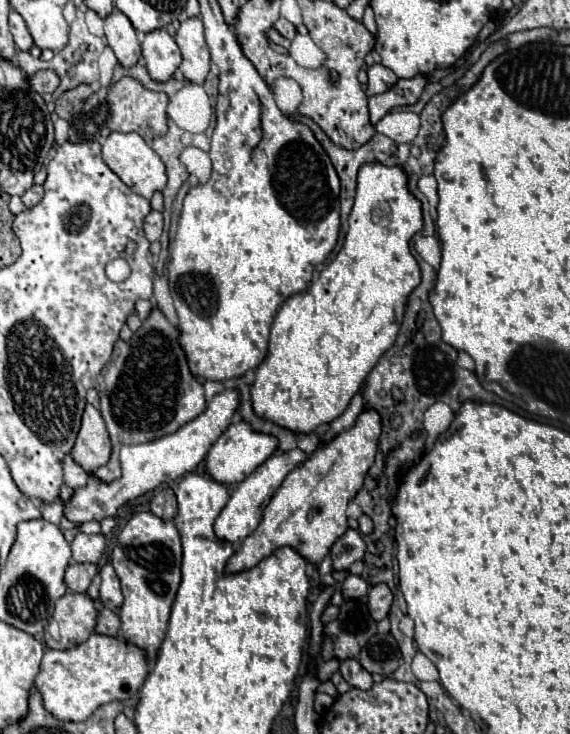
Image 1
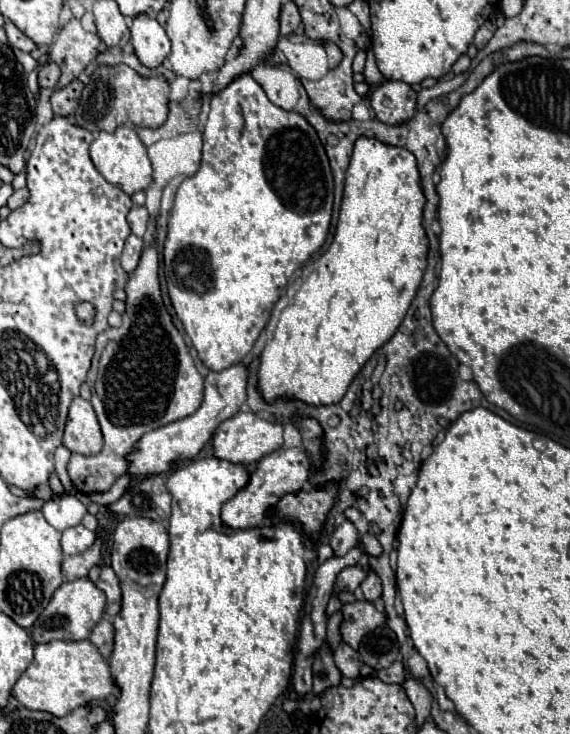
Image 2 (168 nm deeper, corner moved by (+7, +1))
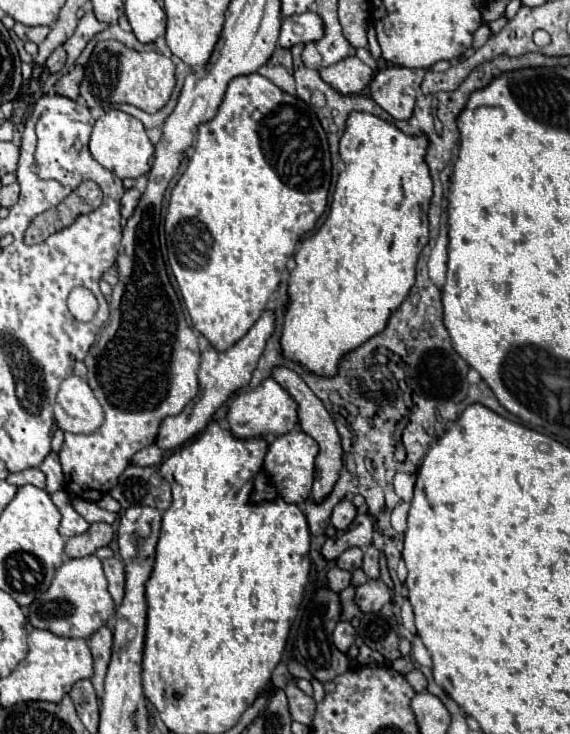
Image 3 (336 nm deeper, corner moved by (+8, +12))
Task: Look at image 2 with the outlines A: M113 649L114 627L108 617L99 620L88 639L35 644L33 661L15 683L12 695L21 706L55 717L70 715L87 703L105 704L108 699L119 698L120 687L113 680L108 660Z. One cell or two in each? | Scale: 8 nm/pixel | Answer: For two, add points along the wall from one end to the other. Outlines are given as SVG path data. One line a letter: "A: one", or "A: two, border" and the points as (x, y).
A: two, border (87, 640), (97, 649), (107, 658)

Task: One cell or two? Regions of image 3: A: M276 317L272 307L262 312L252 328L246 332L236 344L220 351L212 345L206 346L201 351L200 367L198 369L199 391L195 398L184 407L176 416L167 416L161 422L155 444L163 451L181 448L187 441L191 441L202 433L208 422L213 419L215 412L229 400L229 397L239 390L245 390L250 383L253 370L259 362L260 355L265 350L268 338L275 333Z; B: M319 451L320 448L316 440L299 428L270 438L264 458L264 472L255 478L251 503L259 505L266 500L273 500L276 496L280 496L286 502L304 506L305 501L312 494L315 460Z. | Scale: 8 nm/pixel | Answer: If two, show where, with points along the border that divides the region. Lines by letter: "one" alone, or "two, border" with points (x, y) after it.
A: one
B: one

